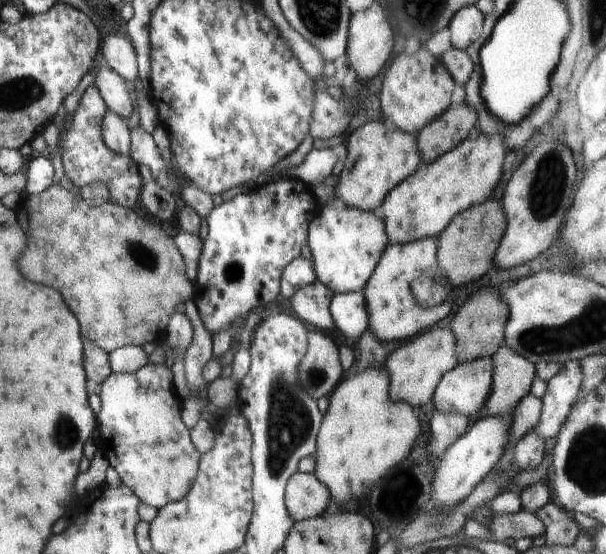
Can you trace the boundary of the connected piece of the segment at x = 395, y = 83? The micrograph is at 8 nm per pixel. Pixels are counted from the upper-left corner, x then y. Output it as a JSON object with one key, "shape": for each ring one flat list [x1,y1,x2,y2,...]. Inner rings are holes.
{"shape":[[413,46,409,54,400,54,386,70,381,89,381,110,385,119,397,128,416,136,418,132,438,119,451,105,451,92,455,81,443,66,423,46]]}

